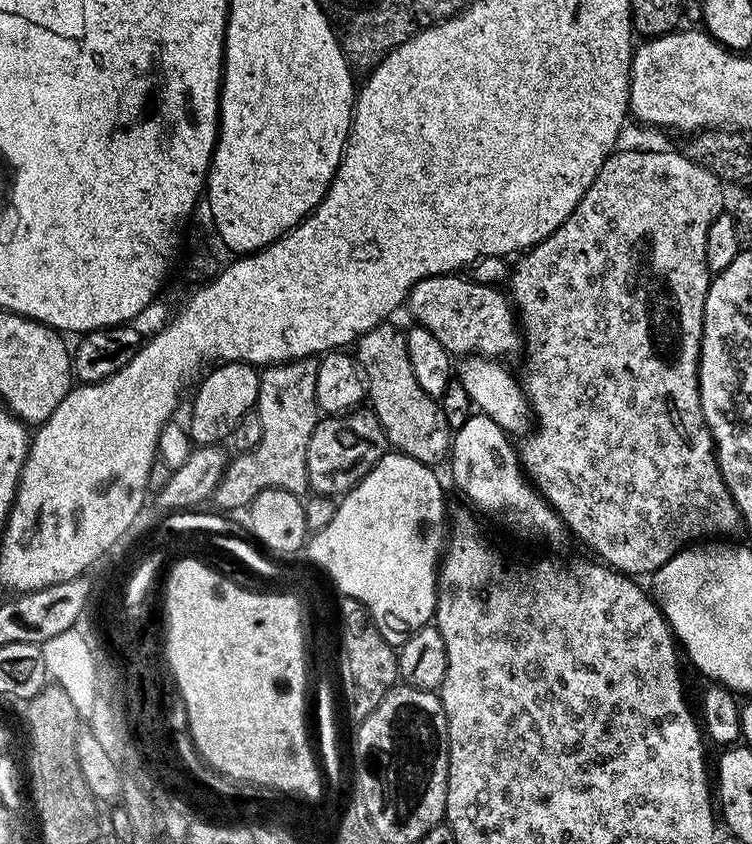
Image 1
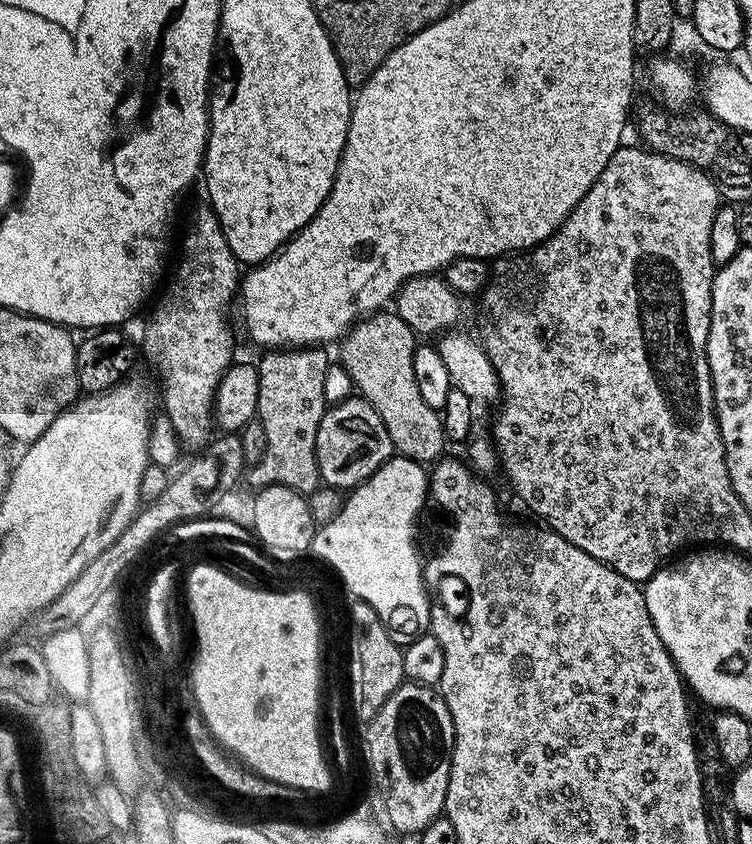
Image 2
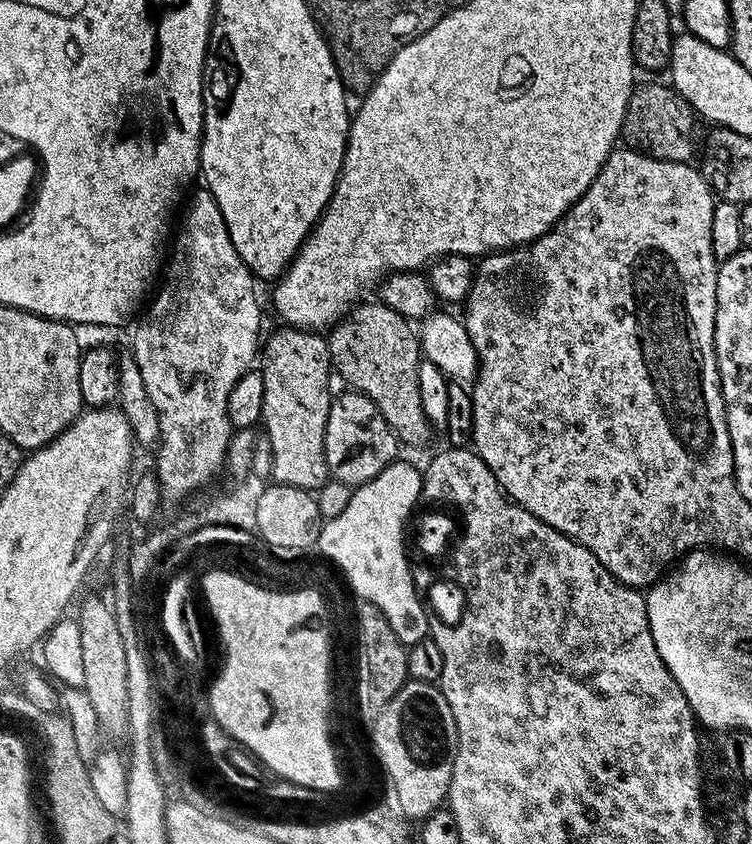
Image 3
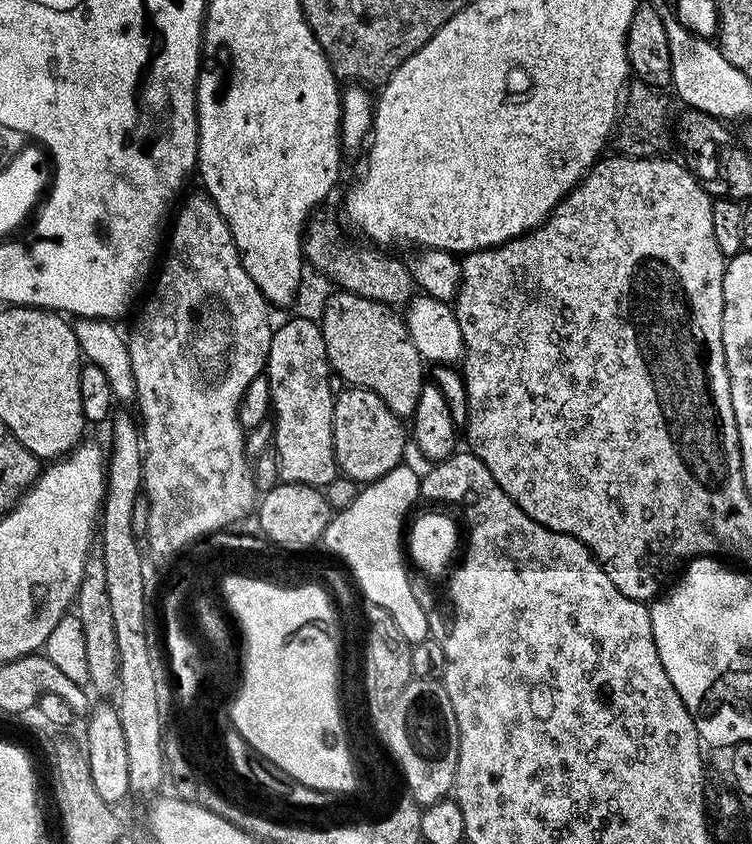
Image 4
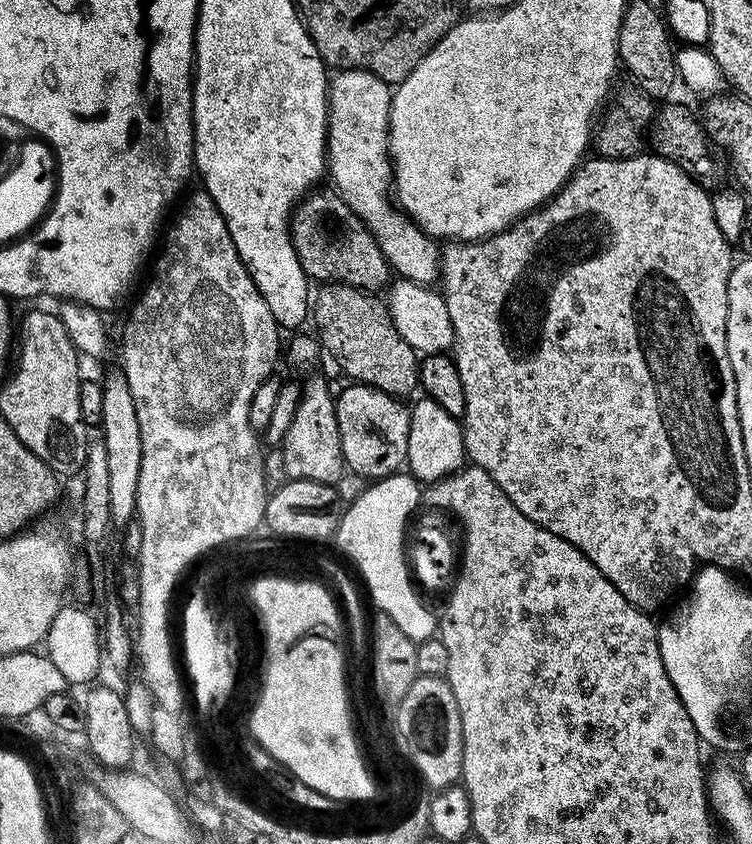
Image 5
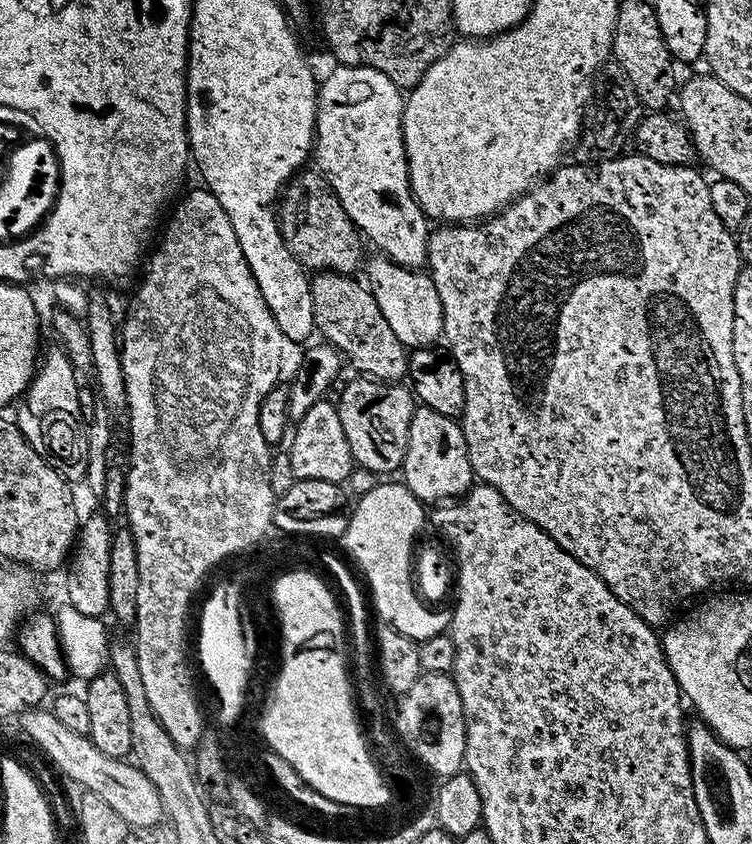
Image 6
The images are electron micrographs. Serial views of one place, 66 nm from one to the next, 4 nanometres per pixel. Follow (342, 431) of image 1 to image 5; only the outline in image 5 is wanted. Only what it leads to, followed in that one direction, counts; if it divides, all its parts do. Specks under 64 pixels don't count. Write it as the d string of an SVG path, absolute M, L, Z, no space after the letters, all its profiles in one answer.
M352 382L344 391L335 397L336 417L338 418L338 434L342 438L342 454L347 471L357 472L365 478L383 478L391 476L396 468L408 459L408 439L410 438L409 409L403 408L401 401L382 390L372 388L368 384Z

